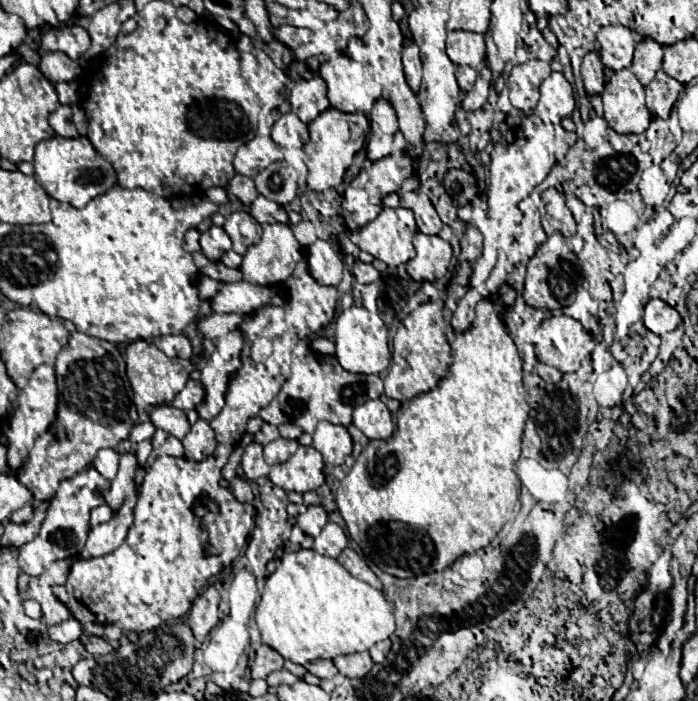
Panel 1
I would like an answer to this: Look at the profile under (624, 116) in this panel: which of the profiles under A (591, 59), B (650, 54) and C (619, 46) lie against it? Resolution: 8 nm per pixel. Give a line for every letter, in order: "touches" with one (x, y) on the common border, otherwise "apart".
A: touches (603, 87)
B: touches (636, 77)
C: touches (619, 70)

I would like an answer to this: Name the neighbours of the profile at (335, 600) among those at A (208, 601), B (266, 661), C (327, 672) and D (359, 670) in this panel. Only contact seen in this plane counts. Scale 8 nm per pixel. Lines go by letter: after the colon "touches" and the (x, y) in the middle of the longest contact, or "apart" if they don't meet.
A: apart
B: touches (273, 649)
C: touches (318, 660)
D: touches (350, 654)

